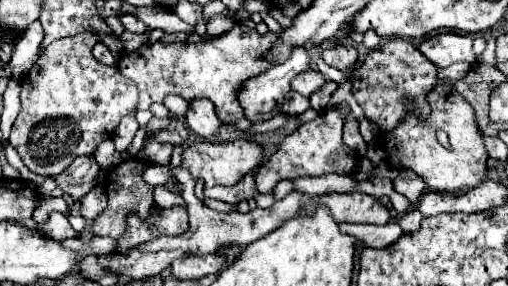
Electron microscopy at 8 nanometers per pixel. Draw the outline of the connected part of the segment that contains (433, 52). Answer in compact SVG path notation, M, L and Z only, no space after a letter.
M438 33L418 45L418 51L426 55L434 65L448 67L452 63L474 63L476 53L472 49L472 37L460 33Z

